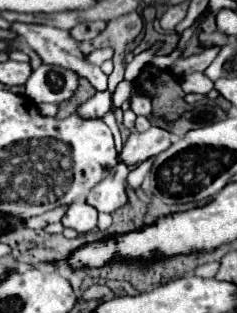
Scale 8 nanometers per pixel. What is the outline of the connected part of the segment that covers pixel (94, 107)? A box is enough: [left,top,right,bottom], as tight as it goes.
[75,92,111,120]

